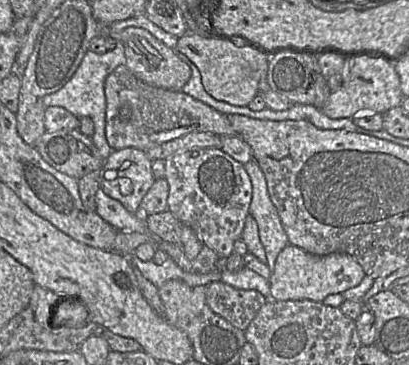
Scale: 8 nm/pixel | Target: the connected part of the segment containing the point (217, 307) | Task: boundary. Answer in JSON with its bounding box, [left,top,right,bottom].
[206,281,267,331]

